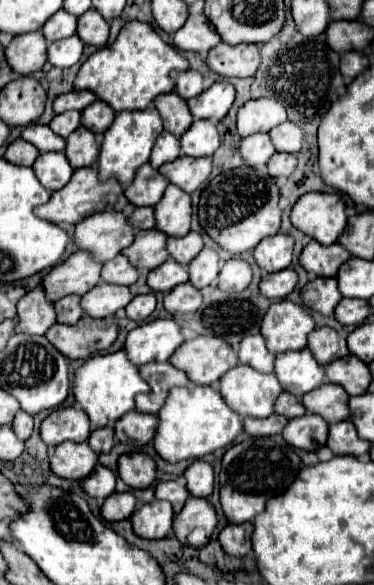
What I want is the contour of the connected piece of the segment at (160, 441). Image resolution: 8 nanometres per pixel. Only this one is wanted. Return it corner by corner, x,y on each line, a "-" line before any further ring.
189,386
169,392
165,406
159,410
155,450
167,462
201,458
229,446
243,432
243,418
231,410
221,392
213,386

